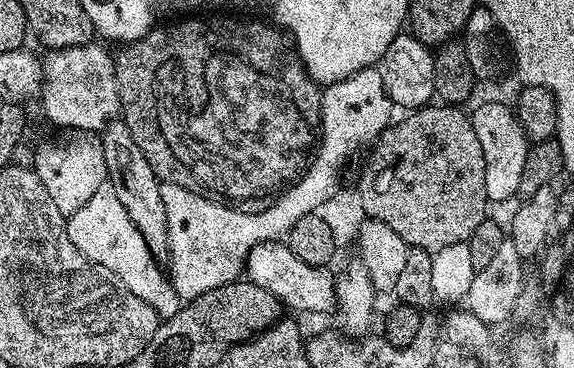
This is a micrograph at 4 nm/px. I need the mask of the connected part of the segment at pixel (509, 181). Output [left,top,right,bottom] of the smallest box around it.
[471,103,531,204]

